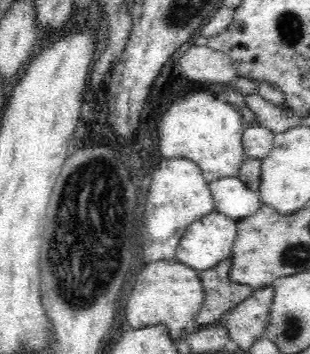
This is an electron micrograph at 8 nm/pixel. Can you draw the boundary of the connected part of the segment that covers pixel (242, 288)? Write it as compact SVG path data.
M227 258L215 267L200 273L201 284L205 288L205 298L193 319L194 326L218 322L227 311L244 301L254 291L249 285L242 285L230 279L232 268L233 261Z

